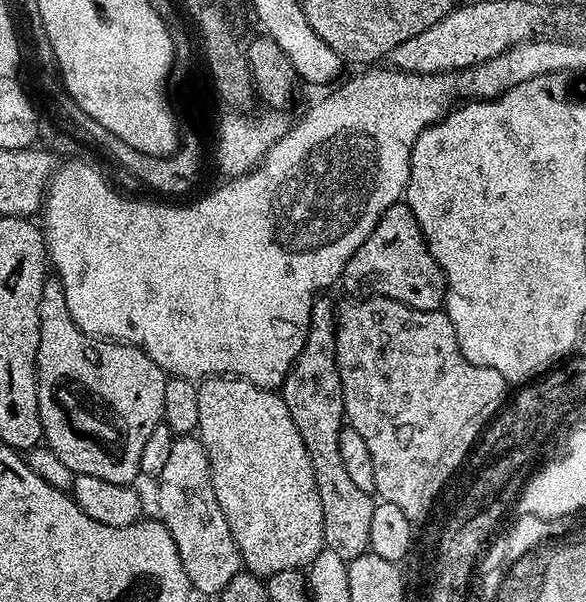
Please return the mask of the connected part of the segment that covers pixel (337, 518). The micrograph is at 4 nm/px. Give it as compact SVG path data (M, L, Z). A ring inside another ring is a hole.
M328 295L317 296L310 311L310 327L306 343L286 375L282 396L302 443L310 455L314 467L314 479L318 483L318 499L322 499L322 523L324 524L324 548L334 551L340 559L350 562L358 555L369 552L370 523L377 502L373 494L361 491L342 464L338 452L338 435L346 428L344 416L344 392L336 362L336 315L338 309Z

